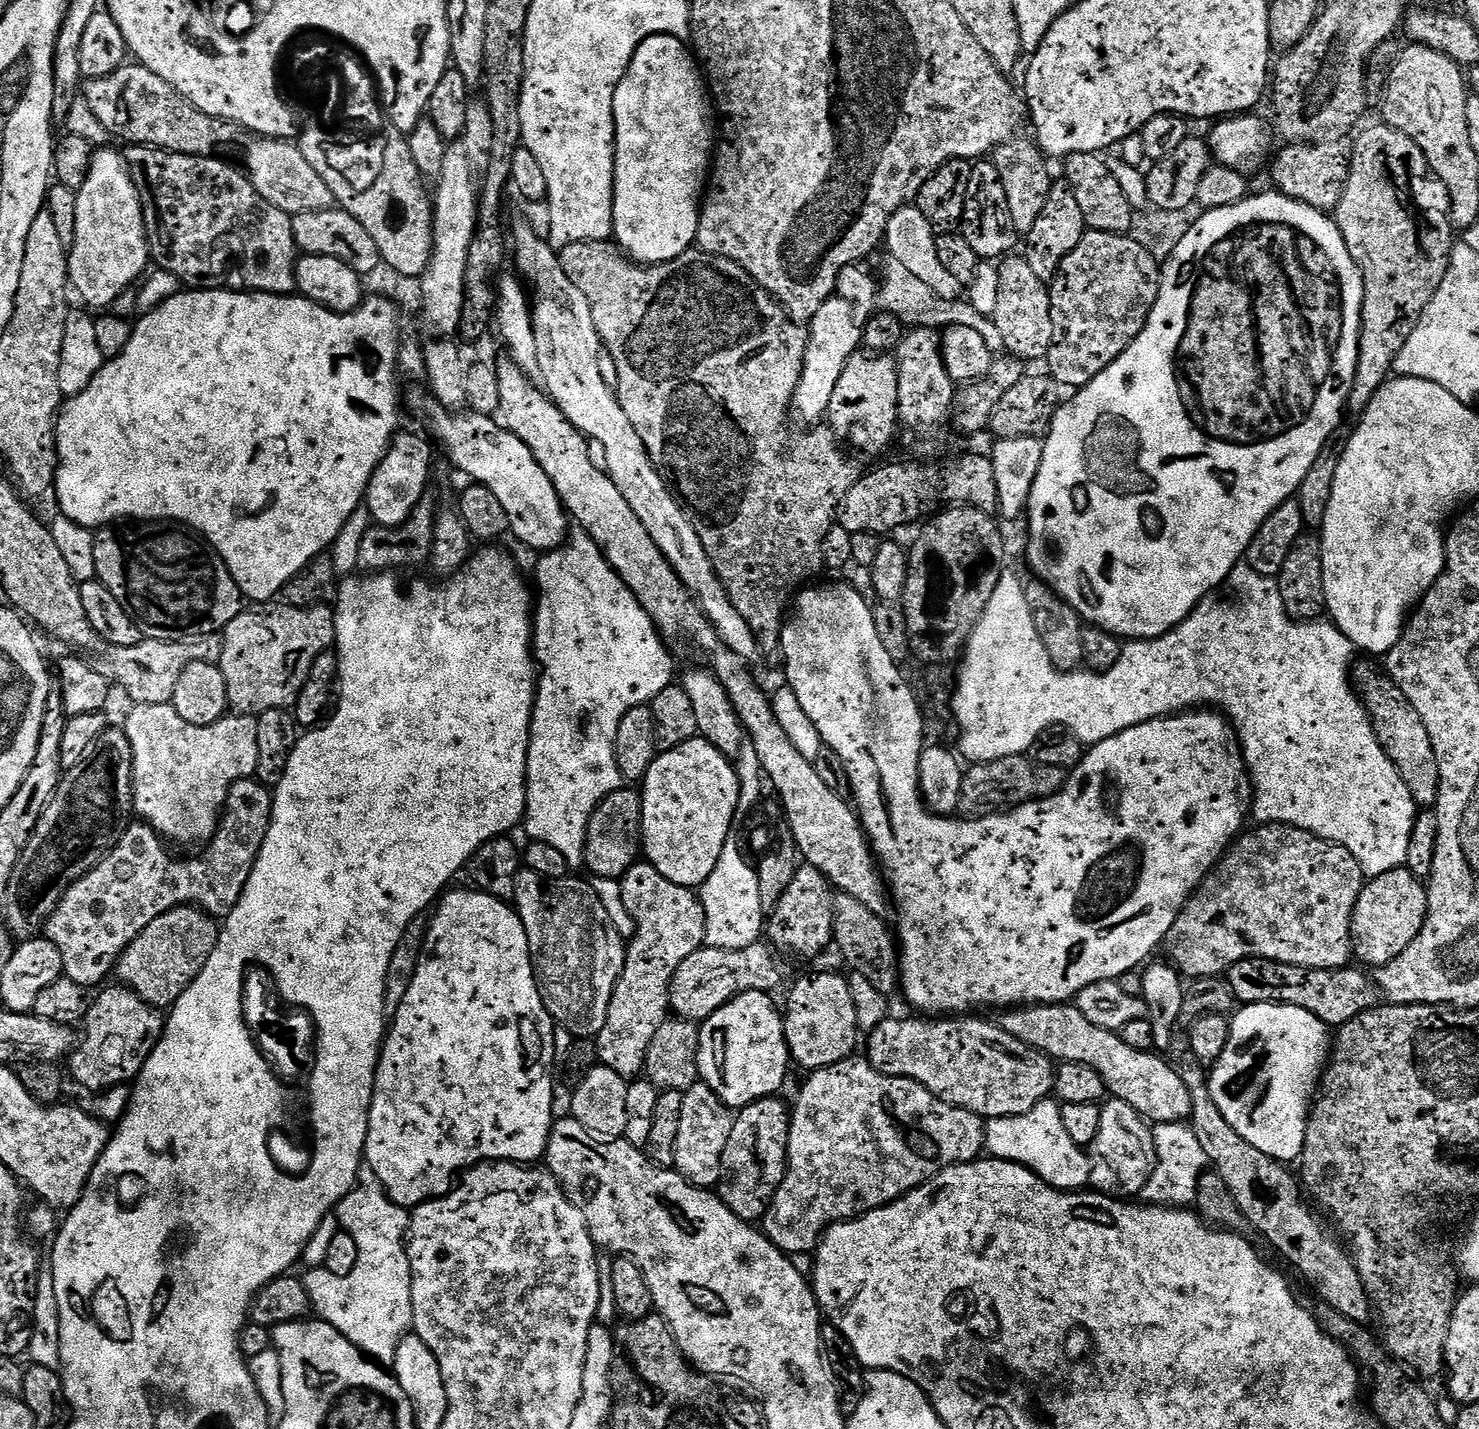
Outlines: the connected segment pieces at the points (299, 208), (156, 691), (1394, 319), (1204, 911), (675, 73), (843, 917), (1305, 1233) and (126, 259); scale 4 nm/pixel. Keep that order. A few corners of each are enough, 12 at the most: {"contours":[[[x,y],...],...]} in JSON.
{"contours":[[[256,138],[243,167],[289,214],[328,210],[330,186],[287,140]],[[223,635],[109,647],[106,672],[137,704],[171,704],[182,670],[219,661]],[[1377,122],[1334,219],[1364,283],[1360,414],[1448,269],[1445,197]],[[1289,824],[1245,831],[1162,945],[1184,978],[1353,959],[1366,877]],[[681,37],[614,94],[612,231],[637,264],[696,244],[718,136]],[[840,892],[832,939],[848,968],[887,998],[900,957],[885,917]],[[1186,1040],[1170,1063],[1190,1090],[1205,1161],[1331,1311],[1371,1300],[1349,1253],[1304,1204],[1287,1165],[1248,1144],[1212,1100]],[[109,146],[76,193],[71,287],[114,303],[150,264],[146,204]]]}

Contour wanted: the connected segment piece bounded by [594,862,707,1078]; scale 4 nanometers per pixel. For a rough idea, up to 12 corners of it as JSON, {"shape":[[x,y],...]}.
{"shape":[[638,862],[620,880],[636,933],[594,1039],[636,1078],[669,1019],[674,970],[705,947],[693,889]]}

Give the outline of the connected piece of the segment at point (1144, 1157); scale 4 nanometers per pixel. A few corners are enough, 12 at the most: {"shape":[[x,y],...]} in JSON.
{"shape":[[1109,1099],[1087,1149],[1091,1187],[1139,1197],[1155,1169],[1153,1129]]}

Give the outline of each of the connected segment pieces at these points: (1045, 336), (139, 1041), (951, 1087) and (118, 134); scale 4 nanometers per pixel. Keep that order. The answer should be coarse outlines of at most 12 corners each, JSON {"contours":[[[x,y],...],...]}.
{"contours":[[[1023,255],[998,264],[995,322],[1006,349],[1043,361],[1049,285]],[[131,988],[93,999],[70,1056],[92,1094],[139,1077],[166,1016]],[[887,1018],[866,1059],[997,1120],[1053,1095],[1052,1057],[972,1018]],[[139,62],[82,96],[125,145],[211,156],[217,121]]]}

